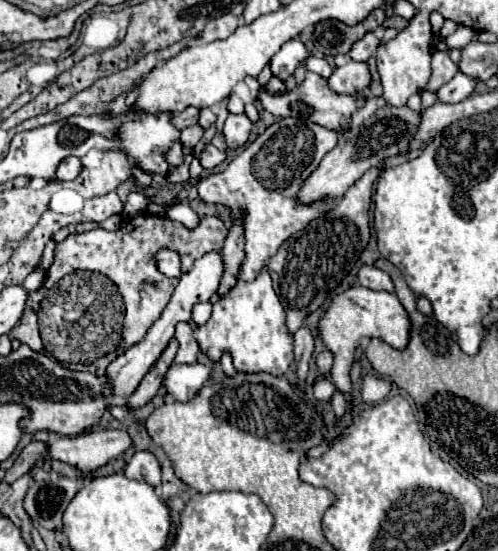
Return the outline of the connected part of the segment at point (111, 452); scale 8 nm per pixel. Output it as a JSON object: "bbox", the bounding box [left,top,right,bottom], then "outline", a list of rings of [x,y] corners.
{"bbox":[49,430,131,472],"outline":[[[93,430],[53,440],[49,456],[79,468],[81,472],[93,472],[113,458],[123,456],[129,448],[131,436],[125,430]]]}

